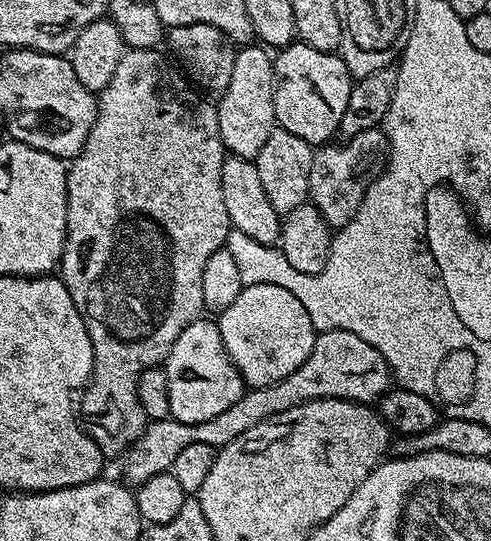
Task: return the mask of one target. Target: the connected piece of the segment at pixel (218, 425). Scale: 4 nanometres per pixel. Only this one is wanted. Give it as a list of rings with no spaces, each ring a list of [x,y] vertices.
[[[330,330],[317,335],[314,350],[310,350],[310,358],[294,370],[282,382],[253,388],[234,406],[222,410],[218,418],[210,418],[197,424],[183,424],[171,418],[153,420],[145,427],[131,448],[128,449],[124,460],[123,479],[129,485],[139,486],[146,478],[154,478],[154,474],[169,471],[178,458],[178,453],[185,446],[194,442],[206,442],[206,446],[217,450],[225,448],[238,434],[246,434],[250,426],[258,426],[258,422],[266,422],[294,406],[302,406],[311,400],[354,400],[357,402],[376,402],[393,387],[394,368],[370,346],[370,342],[358,338],[358,334],[350,334],[350,330]]]

